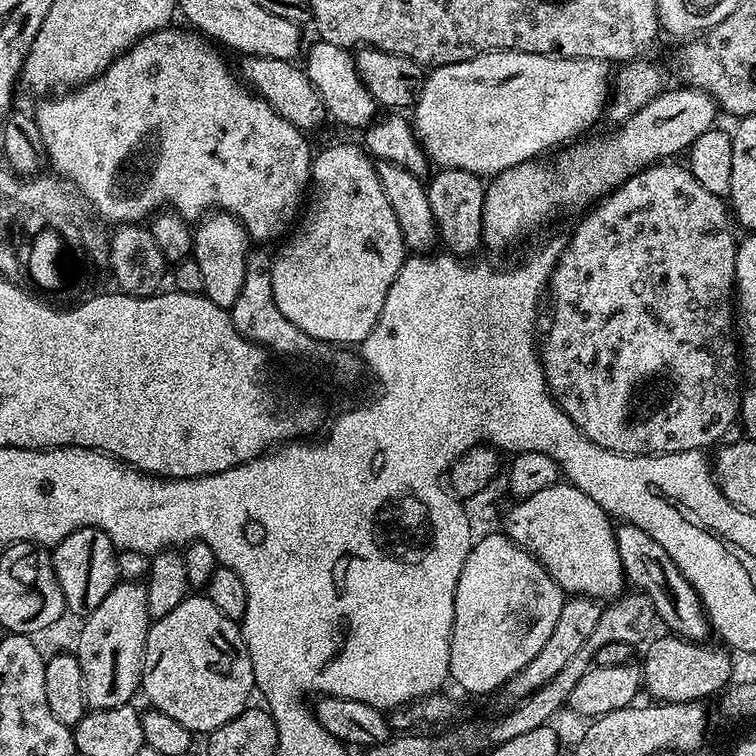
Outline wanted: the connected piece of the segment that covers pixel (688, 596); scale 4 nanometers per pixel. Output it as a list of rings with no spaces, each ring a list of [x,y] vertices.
[[[620,522],[615,525],[615,530],[618,558],[624,567],[624,575],[631,583],[632,580],[636,583],[633,585],[639,591],[652,599],[659,623],[665,624],[669,633],[682,636],[685,640],[707,641],[710,636],[708,613],[694,586],[684,577],[682,570],[674,566],[670,554],[666,554],[666,550],[662,550],[662,546],[658,546],[658,542],[646,534],[646,530],[638,530],[638,526]]]

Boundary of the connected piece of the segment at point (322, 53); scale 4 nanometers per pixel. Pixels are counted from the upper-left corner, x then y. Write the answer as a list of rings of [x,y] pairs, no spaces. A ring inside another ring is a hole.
[[[317,39],[315,43],[309,48],[307,45],[302,67],[304,73],[310,78],[314,90],[318,90],[324,103],[325,113],[331,119],[333,116],[344,128],[357,128],[357,130],[367,128],[377,119],[378,105],[373,100],[370,90],[366,90],[362,78],[358,74],[355,55],[347,48],[334,46],[334,42]]]

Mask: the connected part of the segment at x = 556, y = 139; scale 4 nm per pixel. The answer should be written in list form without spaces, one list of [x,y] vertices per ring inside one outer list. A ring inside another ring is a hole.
[[[487,52],[478,58],[470,58],[466,62],[447,64],[441,68],[431,69],[424,77],[424,85],[420,88],[420,95],[416,98],[414,111],[410,120],[414,125],[414,131],[420,141],[424,152],[433,165],[440,168],[453,168],[454,170],[470,170],[470,174],[481,178],[497,176],[499,172],[510,170],[519,164],[525,164],[528,160],[535,160],[547,148],[556,148],[559,144],[567,145],[582,132],[586,131],[600,115],[605,115],[606,105],[610,100],[610,72],[609,65],[603,60],[571,60],[565,56],[543,56],[542,54],[530,54],[529,52]]]

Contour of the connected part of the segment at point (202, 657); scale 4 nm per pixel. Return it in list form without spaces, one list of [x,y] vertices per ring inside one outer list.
[[[189,594],[185,596],[178,606],[174,606],[174,610],[170,610],[170,614],[166,614],[162,618],[152,620],[148,625],[148,637],[146,638],[146,646],[144,647],[144,665],[142,666],[142,674],[140,675],[140,686],[142,696],[145,696],[151,707],[156,708],[162,714],[166,714],[170,718],[174,718],[174,722],[182,722],[182,726],[189,728],[193,734],[207,734],[218,730],[218,726],[226,726],[226,722],[230,722],[230,718],[234,718],[245,708],[249,707],[248,700],[254,696],[254,681],[252,678],[252,663],[250,662],[250,654],[248,647],[244,641],[244,634],[241,625],[235,620],[226,618],[226,614],[222,614],[222,610],[218,610],[218,606],[214,606],[214,602],[210,602],[207,595]]]

